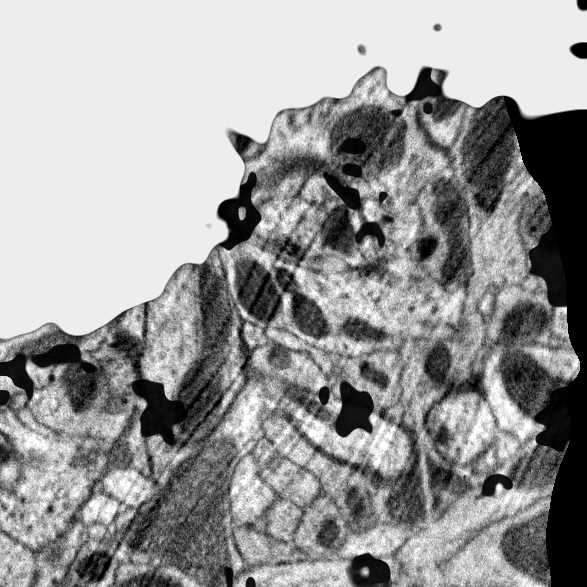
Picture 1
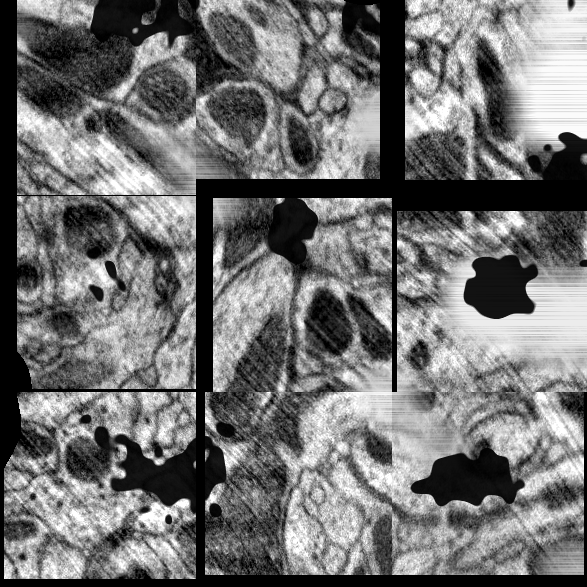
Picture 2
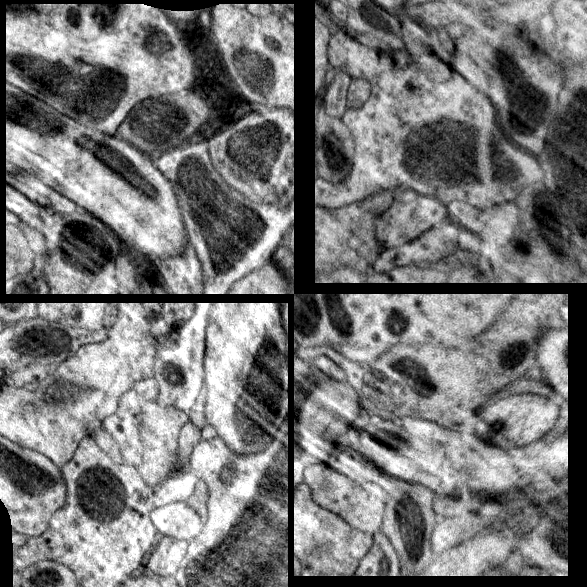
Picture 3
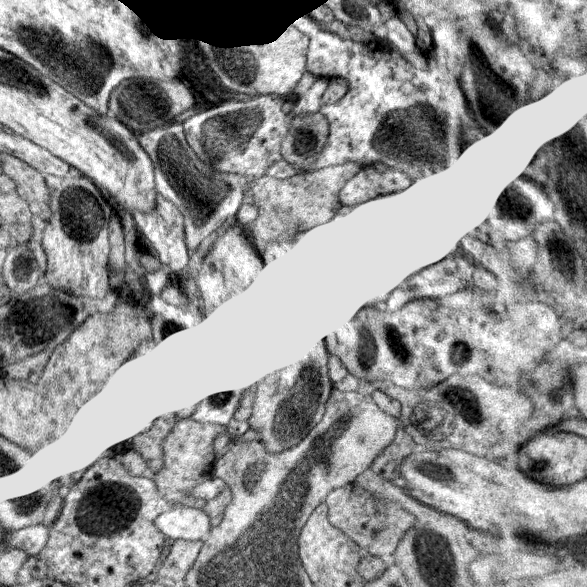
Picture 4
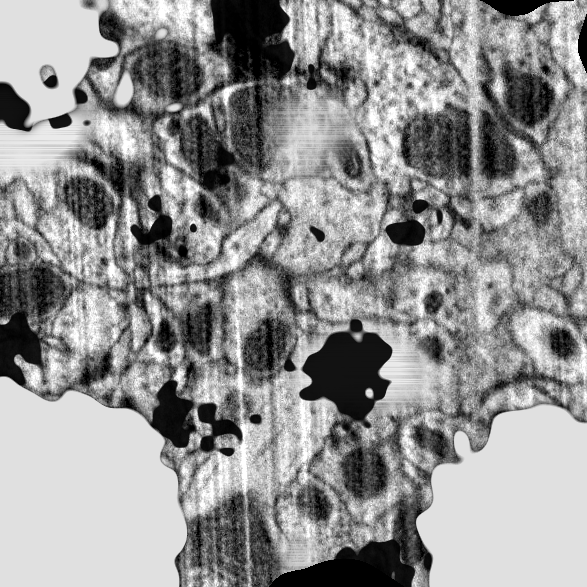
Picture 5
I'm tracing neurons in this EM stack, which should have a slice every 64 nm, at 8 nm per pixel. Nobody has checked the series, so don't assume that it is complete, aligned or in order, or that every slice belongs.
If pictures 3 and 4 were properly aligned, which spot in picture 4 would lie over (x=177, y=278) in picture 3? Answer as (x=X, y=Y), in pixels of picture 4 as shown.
(x=158, y=237)

